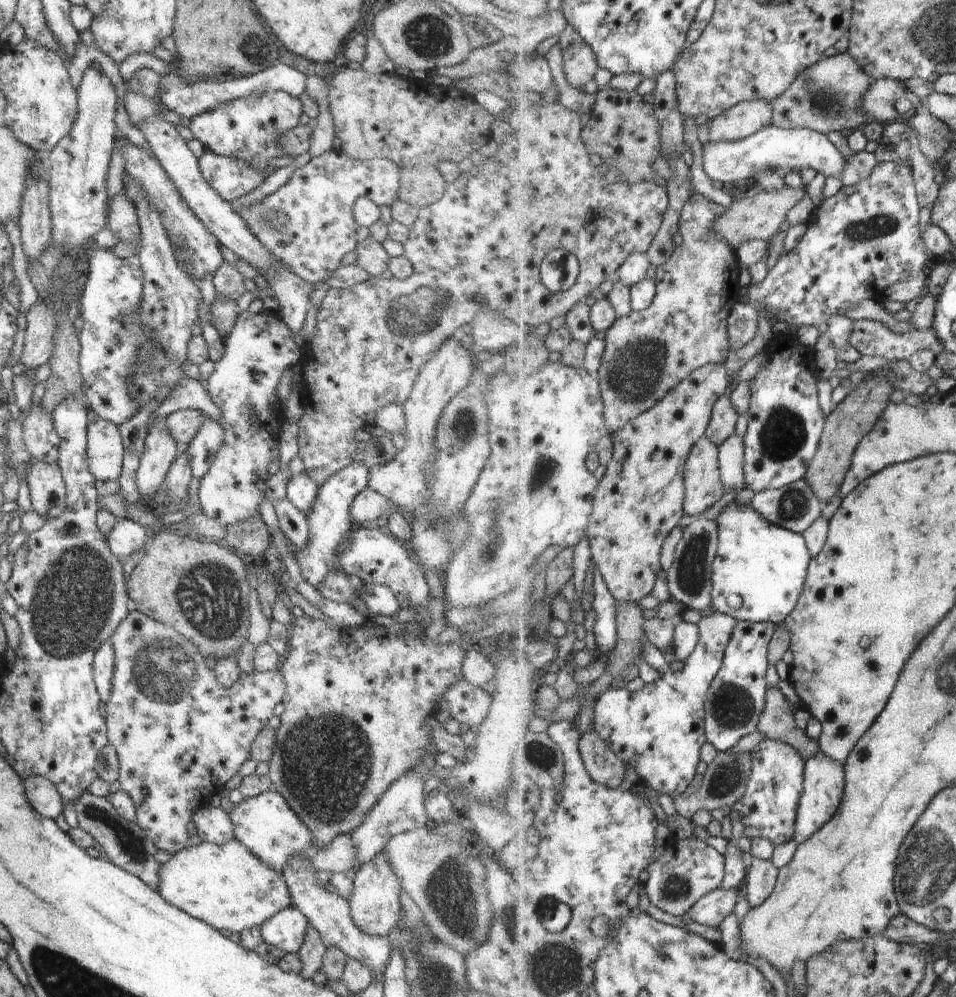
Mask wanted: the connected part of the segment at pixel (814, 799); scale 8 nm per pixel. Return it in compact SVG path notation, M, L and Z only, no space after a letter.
M825 750L816 752L806 764L805 791L802 794L801 807L798 812L797 834L795 839L798 844L804 844L810 840L816 832L825 828L841 810L846 796L847 768L842 762L830 758Z

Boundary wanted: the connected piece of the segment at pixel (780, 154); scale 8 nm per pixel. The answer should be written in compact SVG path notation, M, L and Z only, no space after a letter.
M772 124L754 136L738 142L709 141L704 145L702 164L713 181L723 183L728 189L732 189L738 180L748 180L756 172L766 168L778 168L784 173L814 168L826 177L834 176L842 180L848 168L848 161L828 134L808 128L784 129Z

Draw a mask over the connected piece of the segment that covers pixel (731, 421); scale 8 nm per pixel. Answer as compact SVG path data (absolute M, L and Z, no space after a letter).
M730 393L726 394L714 406L713 422L706 436L718 446L722 446L726 440L730 440L736 434L738 420L740 420L740 412L736 410Z

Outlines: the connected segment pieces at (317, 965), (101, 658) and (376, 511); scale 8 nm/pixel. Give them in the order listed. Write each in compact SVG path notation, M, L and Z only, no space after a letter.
M308 924L304 942L298 951L298 958L302 962L302 970L298 976L312 980L314 974L322 968L321 962L327 947L318 930L312 924Z
M111 639L105 640L94 654L94 684L99 699L106 704L112 692L112 677L114 674L115 656Z
M366 487L352 499L350 516L358 524L376 521L393 508L390 501L379 492Z

